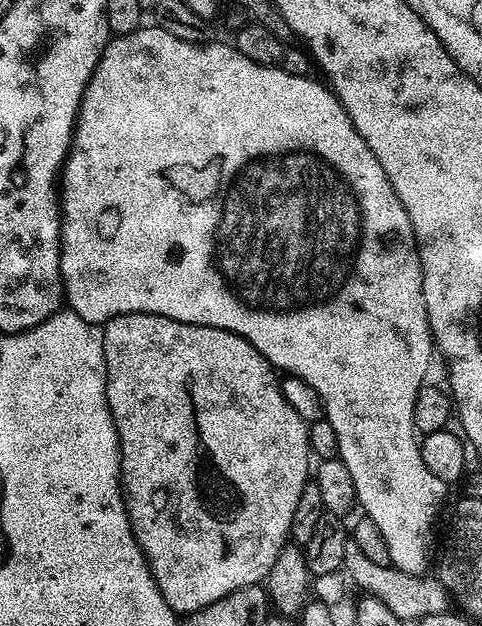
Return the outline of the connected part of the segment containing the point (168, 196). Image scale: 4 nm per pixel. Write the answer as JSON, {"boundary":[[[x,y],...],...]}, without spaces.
{"boundary":[[[155,24],[141,25],[139,30],[129,34],[121,34],[113,37],[108,45],[104,47],[102,56],[94,68],[88,83],[84,88],[84,95],[80,100],[80,110],[76,113],[76,127],[72,131],[72,147],[64,159],[62,169],[58,174],[58,198],[60,205],[60,281],[62,283],[62,294],[66,299],[67,309],[73,310],[82,320],[103,324],[109,322],[114,316],[119,314],[157,314],[166,316],[170,320],[178,320],[186,324],[202,324],[210,328],[222,328],[226,332],[234,332],[242,336],[262,356],[271,366],[276,367],[277,371],[285,375],[301,378],[314,392],[318,392],[323,417],[327,418],[330,424],[334,424],[334,432],[338,432],[338,452],[340,458],[350,468],[350,480],[354,480],[354,492],[359,509],[374,524],[378,524],[378,532],[382,532],[382,540],[386,540],[386,548],[390,548],[390,560],[393,566],[397,566],[402,572],[411,574],[427,575],[428,561],[432,558],[432,541],[436,538],[436,517],[440,514],[440,509],[444,506],[444,497],[450,490],[449,483],[438,480],[434,472],[422,464],[420,455],[420,444],[418,435],[414,428],[414,396],[418,396],[420,387],[425,385],[428,374],[428,365],[434,358],[434,343],[432,340],[432,330],[428,327],[428,317],[426,316],[426,304],[422,296],[422,276],[420,275],[420,251],[416,249],[416,238],[412,235],[412,225],[410,216],[406,216],[406,208],[402,208],[402,200],[394,192],[386,172],[382,172],[382,164],[374,160],[374,152],[366,148],[366,140],[358,136],[350,116],[342,108],[342,104],[336,99],[335,94],[323,81],[315,82],[312,76],[303,74],[287,74],[280,69],[279,65],[263,66],[238,52],[235,45],[224,42],[187,42],[178,40],[170,32],[166,32],[162,27]]]}

